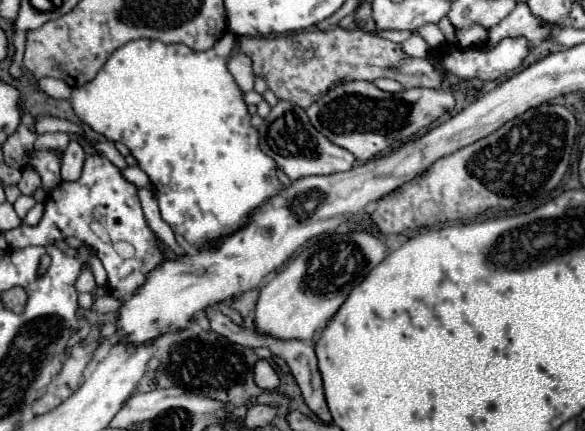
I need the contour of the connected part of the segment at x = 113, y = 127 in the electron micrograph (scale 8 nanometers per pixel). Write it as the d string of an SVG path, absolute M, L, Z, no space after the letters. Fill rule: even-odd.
M224 34L210 50L192 52L184 44L132 40L108 58L92 82L74 88L70 98L74 112L84 124L108 140L124 142L130 148L154 186L164 222L194 248L202 248L242 228L248 212L282 188L276 180L274 160L258 148L258 132L250 126L242 92L226 70L226 58L232 54L234 42L236 36Z

